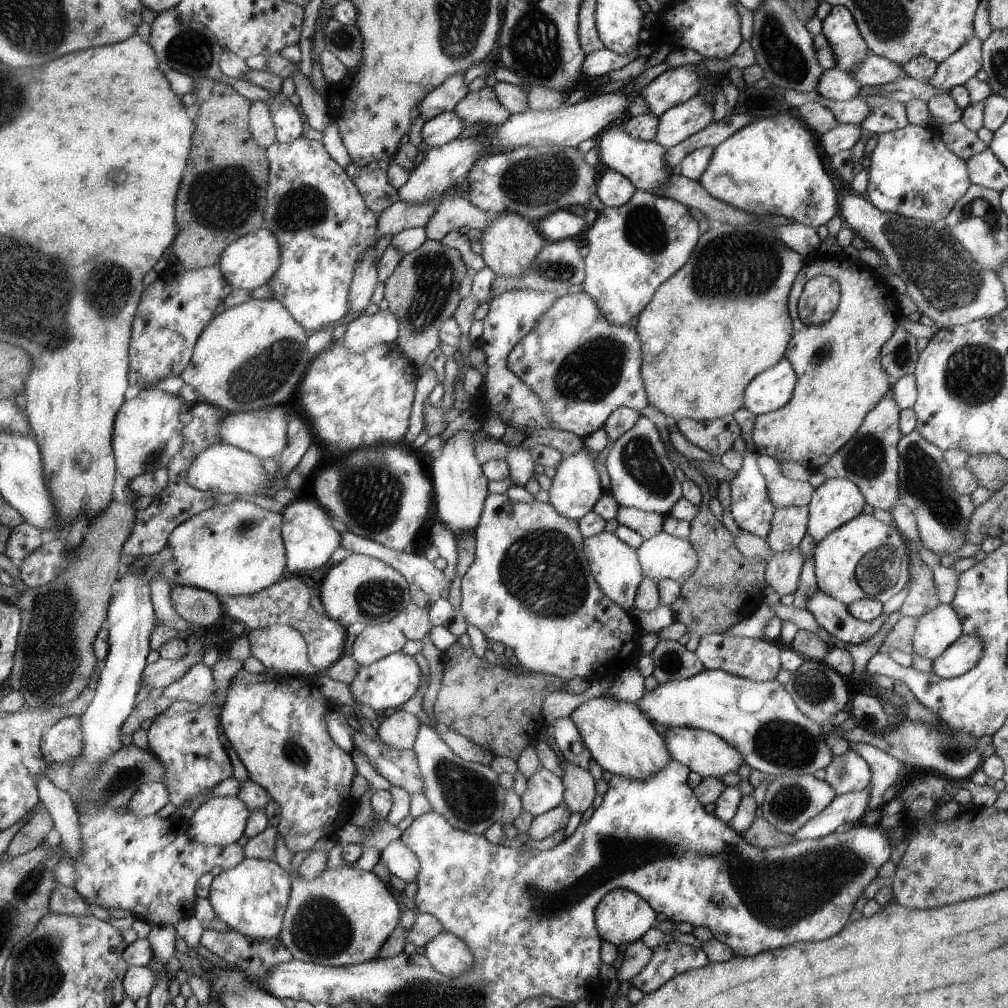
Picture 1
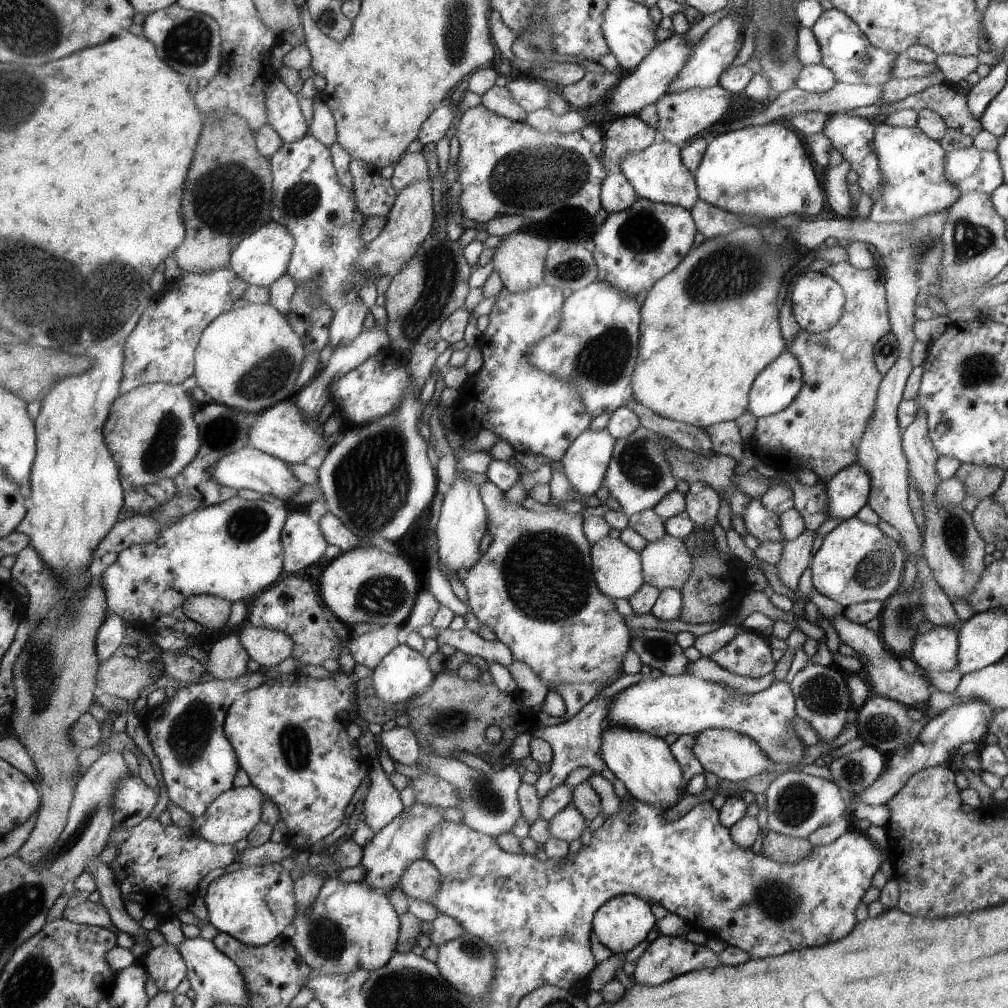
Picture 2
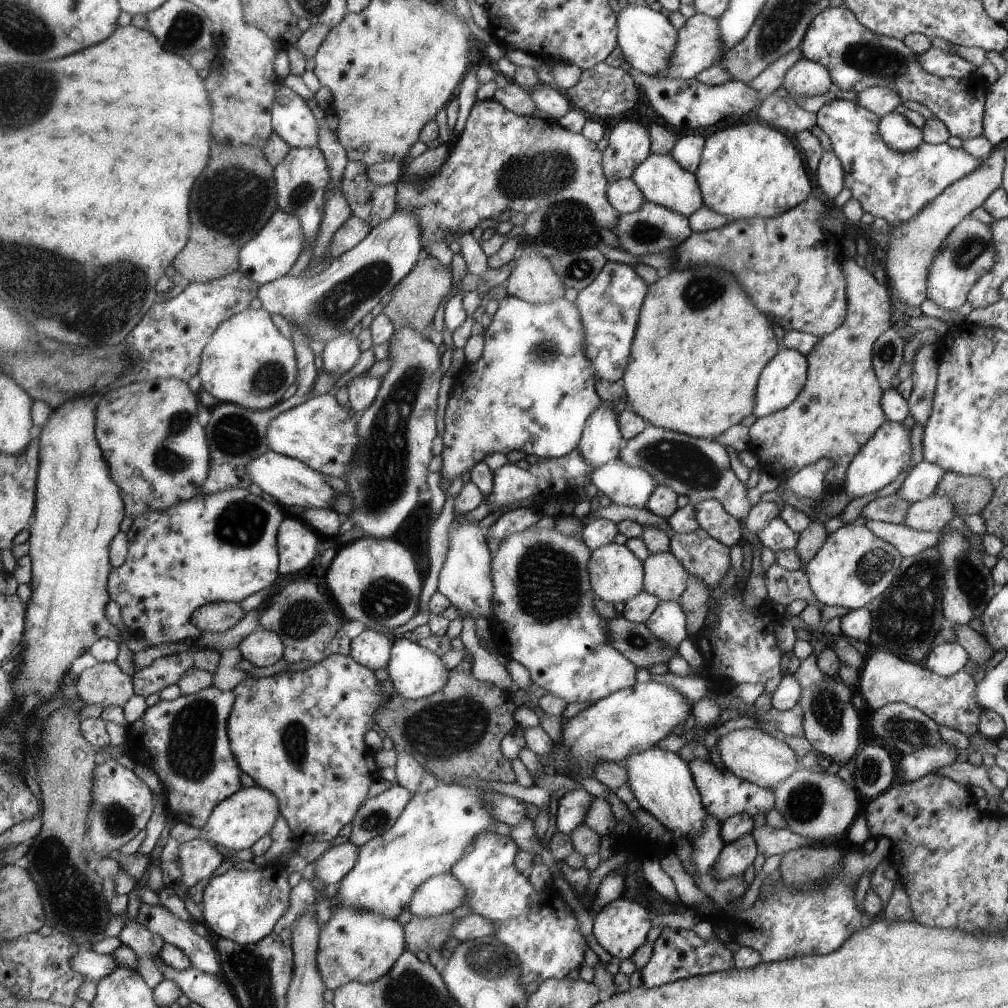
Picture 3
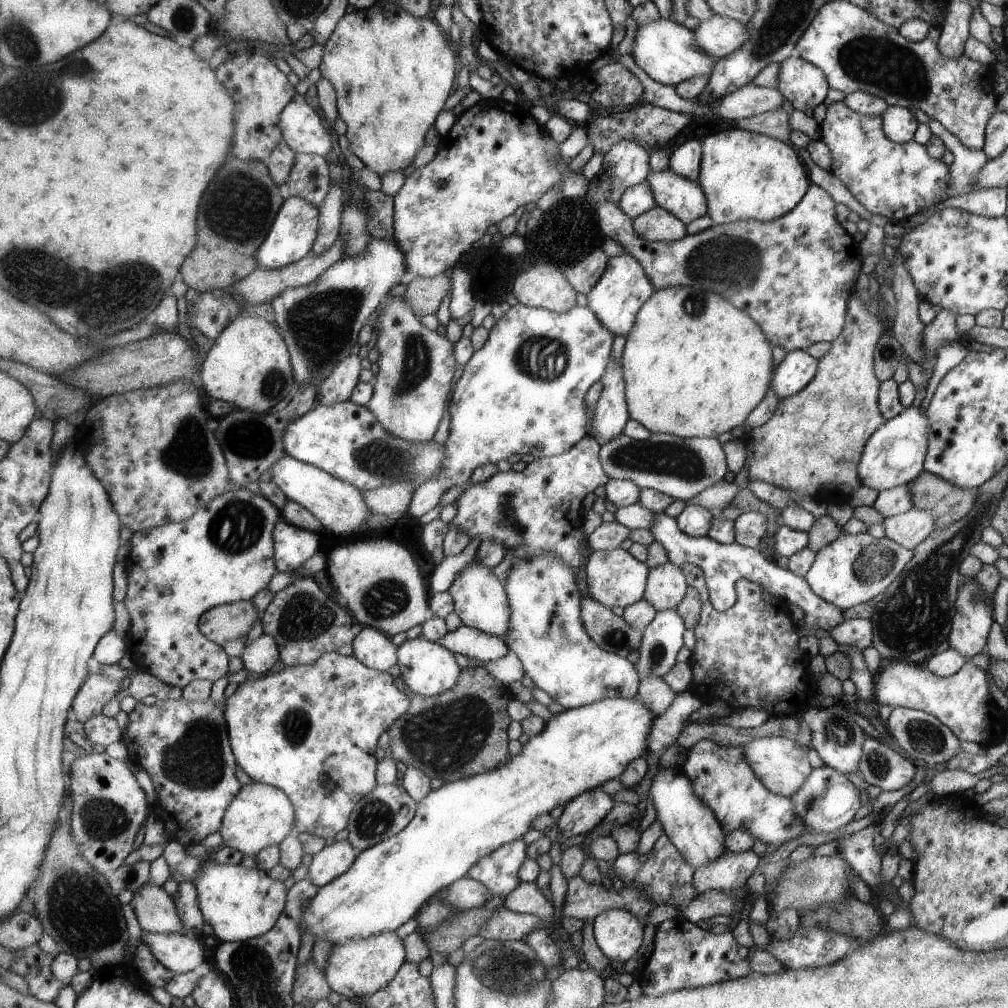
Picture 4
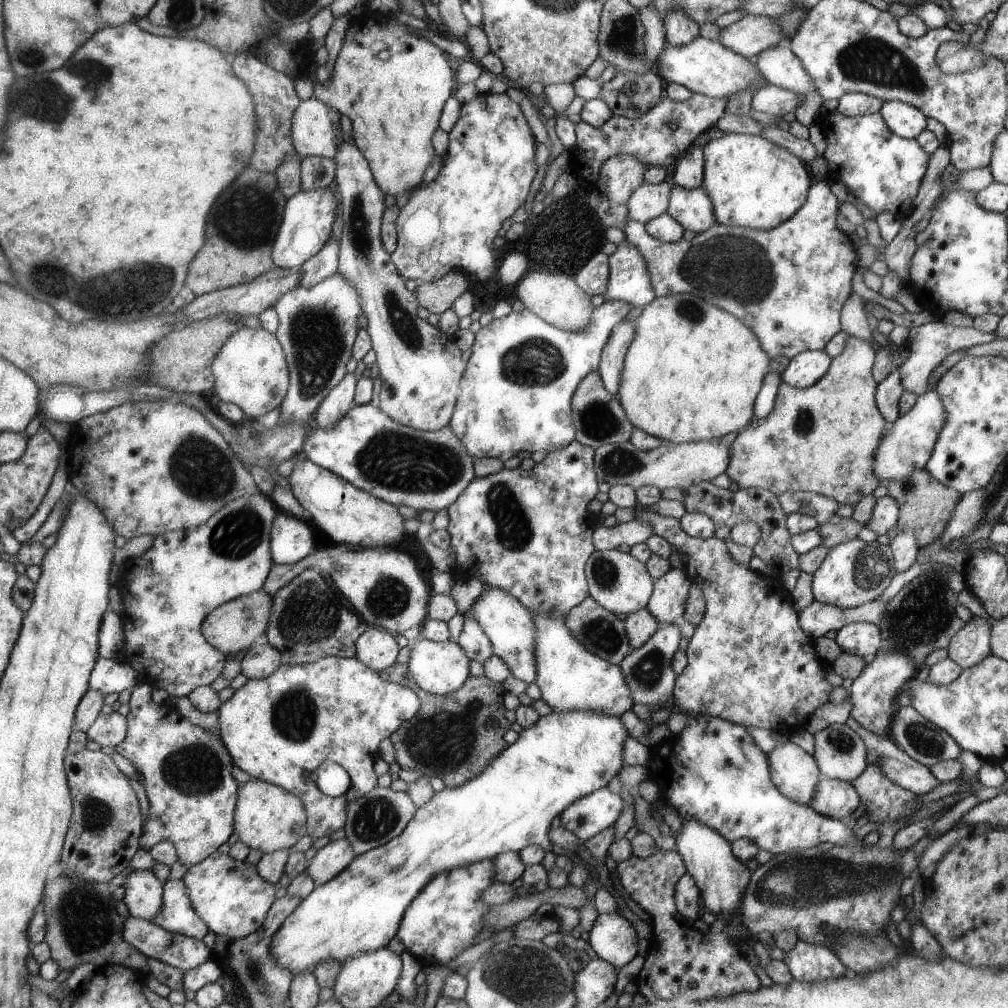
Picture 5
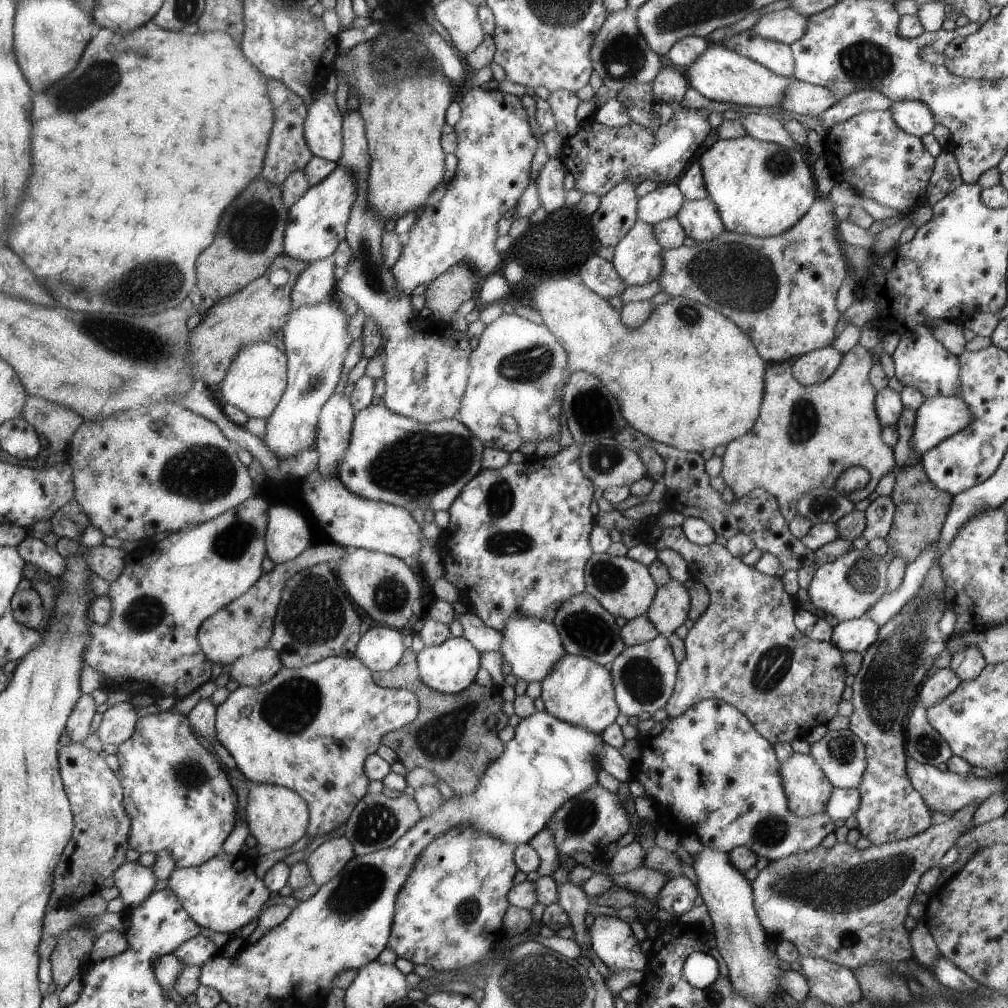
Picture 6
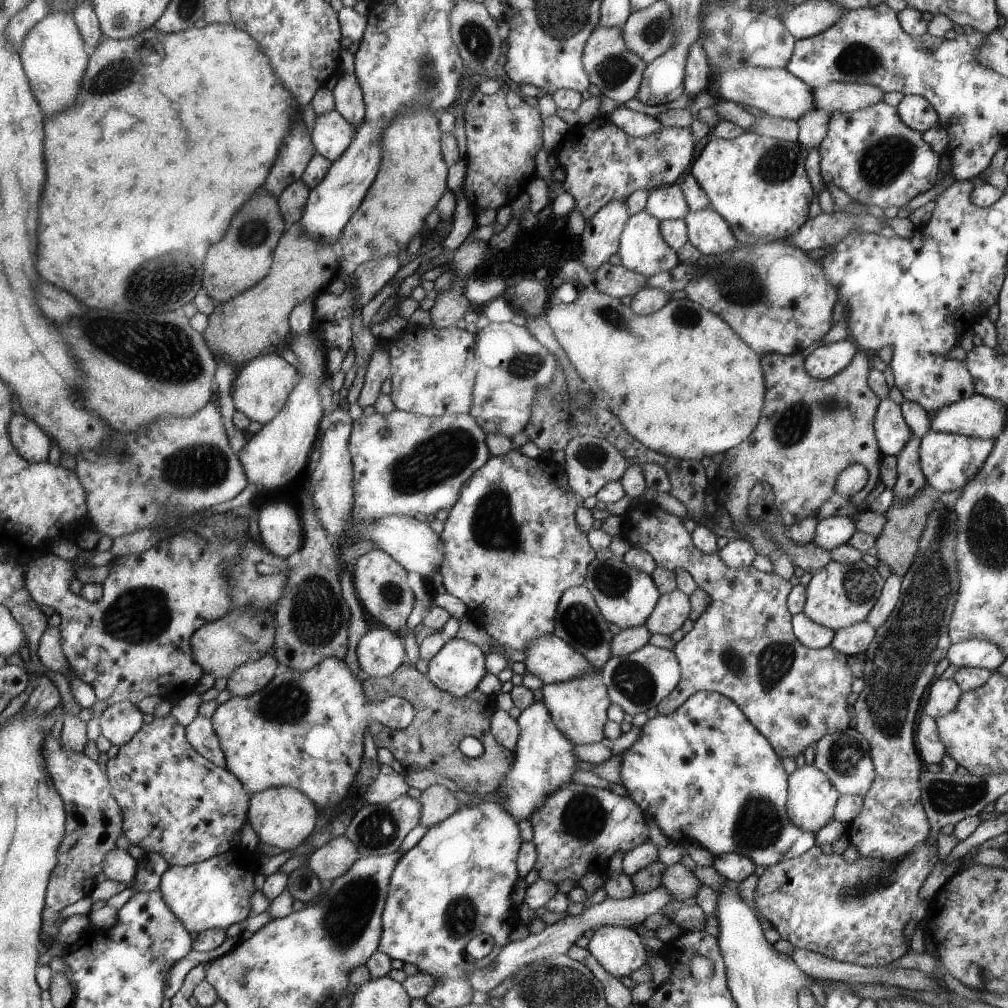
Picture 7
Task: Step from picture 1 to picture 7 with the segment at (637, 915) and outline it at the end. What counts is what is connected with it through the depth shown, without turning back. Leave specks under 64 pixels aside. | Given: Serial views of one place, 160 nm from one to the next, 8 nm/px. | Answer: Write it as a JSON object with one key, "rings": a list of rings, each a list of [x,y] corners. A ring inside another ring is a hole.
{"rings":[[[602,926],[588,940],[589,954],[616,979],[629,976],[645,962],[645,946],[629,927]]]}

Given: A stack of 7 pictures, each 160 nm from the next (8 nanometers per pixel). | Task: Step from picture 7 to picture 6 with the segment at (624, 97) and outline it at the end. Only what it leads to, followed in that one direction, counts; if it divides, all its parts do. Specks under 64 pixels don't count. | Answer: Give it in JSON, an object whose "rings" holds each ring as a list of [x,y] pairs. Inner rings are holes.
{"rings":[[[628,8],[610,12],[605,17],[589,47],[589,58],[593,70],[611,95],[629,85],[650,83],[663,63],[663,59],[648,47],[637,28],[634,10]]]}

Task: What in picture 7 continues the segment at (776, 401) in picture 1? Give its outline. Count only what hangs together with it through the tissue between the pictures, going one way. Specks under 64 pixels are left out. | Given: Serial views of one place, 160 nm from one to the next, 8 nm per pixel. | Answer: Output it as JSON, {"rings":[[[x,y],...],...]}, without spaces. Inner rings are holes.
{"rings":[[[849,338],[814,345],[804,353],[803,368],[812,377],[825,381],[842,371],[857,352]]]}

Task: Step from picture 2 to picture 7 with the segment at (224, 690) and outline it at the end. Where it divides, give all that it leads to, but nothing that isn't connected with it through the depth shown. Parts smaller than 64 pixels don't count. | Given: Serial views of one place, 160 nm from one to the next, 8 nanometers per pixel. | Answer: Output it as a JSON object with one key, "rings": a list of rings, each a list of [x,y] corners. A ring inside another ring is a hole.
{"rings":[[[172,715],[165,718],[149,719],[129,742],[119,746],[117,756],[108,759],[106,773],[110,778],[114,797],[119,801],[125,817],[122,829],[126,838],[131,844],[137,845],[147,852],[162,854],[170,866],[179,865],[186,867],[193,863],[202,863],[204,860],[212,859],[214,856],[230,851],[231,847],[234,846],[233,838],[239,834],[250,814],[250,802],[253,794],[242,783],[242,780],[227,767],[220,767],[218,764],[211,762],[207,757],[204,757],[187,738],[186,726],[181,726]]]}

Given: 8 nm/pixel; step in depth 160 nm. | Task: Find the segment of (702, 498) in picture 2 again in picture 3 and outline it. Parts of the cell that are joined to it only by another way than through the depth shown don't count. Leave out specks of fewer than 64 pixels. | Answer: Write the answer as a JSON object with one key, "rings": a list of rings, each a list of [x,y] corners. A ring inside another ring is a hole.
{"rings":[[[715,499],[696,502],[694,513],[699,528],[703,529],[713,540],[719,541],[727,548],[740,544],[740,522],[733,518]]]}

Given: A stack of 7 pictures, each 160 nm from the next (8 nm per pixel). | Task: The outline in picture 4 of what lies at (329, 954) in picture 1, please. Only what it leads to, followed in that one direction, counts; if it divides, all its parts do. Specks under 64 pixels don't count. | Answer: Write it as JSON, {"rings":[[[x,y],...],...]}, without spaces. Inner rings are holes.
{"rings":[[[385,931],[365,939],[348,940],[344,945],[333,945],[322,973],[331,991],[352,1001],[386,987],[404,962],[405,951],[401,938],[396,931]]]}

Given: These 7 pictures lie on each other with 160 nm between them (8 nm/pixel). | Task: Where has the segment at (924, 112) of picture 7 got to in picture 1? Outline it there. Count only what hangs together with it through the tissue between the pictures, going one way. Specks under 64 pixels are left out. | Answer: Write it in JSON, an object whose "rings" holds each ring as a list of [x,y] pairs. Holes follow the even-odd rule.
{"rings":[[[907,126],[879,135],[870,152],[865,197],[884,213],[933,222],[944,219],[951,207],[969,188],[967,164],[957,158],[940,139],[937,129]]]}

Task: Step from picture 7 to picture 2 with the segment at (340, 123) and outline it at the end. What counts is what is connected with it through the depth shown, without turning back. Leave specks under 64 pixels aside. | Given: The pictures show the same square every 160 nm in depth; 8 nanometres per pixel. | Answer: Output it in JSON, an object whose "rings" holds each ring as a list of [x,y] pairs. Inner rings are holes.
{"rings":[[[274,76],[265,86],[268,122],[279,132],[284,143],[298,142],[309,135],[307,118],[301,110],[299,96]]]}

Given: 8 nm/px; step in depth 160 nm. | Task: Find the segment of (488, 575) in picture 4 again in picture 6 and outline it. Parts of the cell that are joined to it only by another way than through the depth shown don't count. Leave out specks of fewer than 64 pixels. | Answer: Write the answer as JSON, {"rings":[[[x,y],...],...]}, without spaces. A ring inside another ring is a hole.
{"rings":[[[511,615],[499,632],[502,636],[499,645],[502,660],[509,664],[511,674],[515,675],[515,678],[522,678],[528,683],[531,681],[541,682],[545,679],[554,670],[554,664],[565,655],[562,639],[558,636],[558,629],[550,621]]]}

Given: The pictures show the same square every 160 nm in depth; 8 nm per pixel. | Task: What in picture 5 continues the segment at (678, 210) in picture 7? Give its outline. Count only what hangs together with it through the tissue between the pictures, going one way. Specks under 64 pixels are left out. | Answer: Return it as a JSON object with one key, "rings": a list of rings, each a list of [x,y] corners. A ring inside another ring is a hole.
{"rings":[[[643,181],[630,196],[627,203],[629,216],[633,221],[645,224],[662,215],[669,207],[670,192],[673,186],[661,181],[659,184],[647,184]]]}

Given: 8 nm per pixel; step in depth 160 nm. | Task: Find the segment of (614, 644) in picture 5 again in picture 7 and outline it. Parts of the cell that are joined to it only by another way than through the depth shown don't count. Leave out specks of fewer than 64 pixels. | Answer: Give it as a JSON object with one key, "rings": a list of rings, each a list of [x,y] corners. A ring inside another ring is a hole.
{"rings":[[[582,584],[566,588],[562,592],[557,606],[557,621],[554,625],[552,634],[566,641],[578,653],[582,653],[596,670],[599,670],[600,666],[610,657],[610,640],[613,635],[607,628],[609,623],[597,608],[590,590]]]}

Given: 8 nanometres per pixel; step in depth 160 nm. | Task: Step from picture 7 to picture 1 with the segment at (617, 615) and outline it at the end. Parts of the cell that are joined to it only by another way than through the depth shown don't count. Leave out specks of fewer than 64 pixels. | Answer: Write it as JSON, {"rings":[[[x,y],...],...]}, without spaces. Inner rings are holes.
{"rings":[[[605,530],[584,538],[582,548],[598,587],[622,609],[626,611],[630,609],[634,604],[634,597],[637,595],[638,584],[642,582],[643,577],[636,550],[627,546],[625,542],[621,542],[615,533],[608,533]]]}

